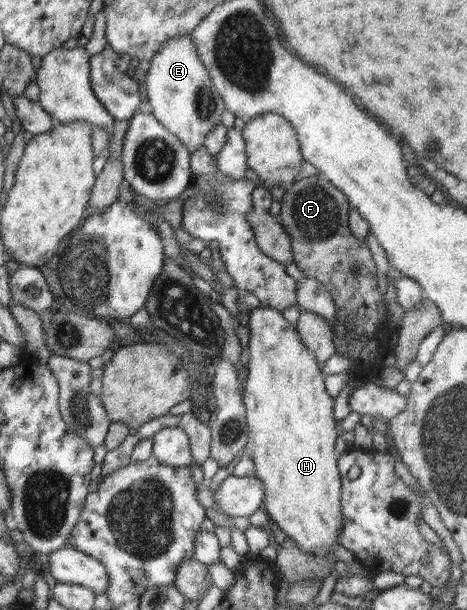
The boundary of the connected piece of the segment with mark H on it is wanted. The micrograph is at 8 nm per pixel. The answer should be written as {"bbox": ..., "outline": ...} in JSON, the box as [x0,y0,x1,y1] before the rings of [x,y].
{"bbox":[243,307,343,556],"outline":[[[259,307],[250,310],[248,317],[248,327],[243,332],[244,341],[248,342],[249,361],[245,367],[245,388],[243,389],[243,403],[246,407],[246,424],[248,425],[248,442],[245,453],[250,457],[255,465],[254,476],[263,483],[263,503],[268,517],[291,538],[302,552],[317,552],[322,556],[333,554],[332,543],[338,543],[338,537],[343,529],[343,512],[341,512],[341,476],[337,466],[338,453],[335,451],[337,441],[337,421],[333,416],[334,398],[326,392],[326,385],[323,382],[323,371],[318,366],[313,352],[300,340],[296,326],[291,325],[282,312],[276,309]]]}

